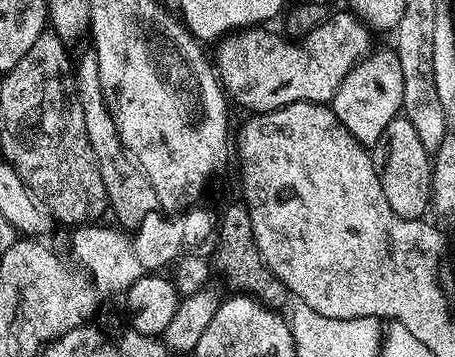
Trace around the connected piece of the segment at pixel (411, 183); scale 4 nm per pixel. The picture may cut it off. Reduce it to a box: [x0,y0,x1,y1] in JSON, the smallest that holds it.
[372,114,432,220]

